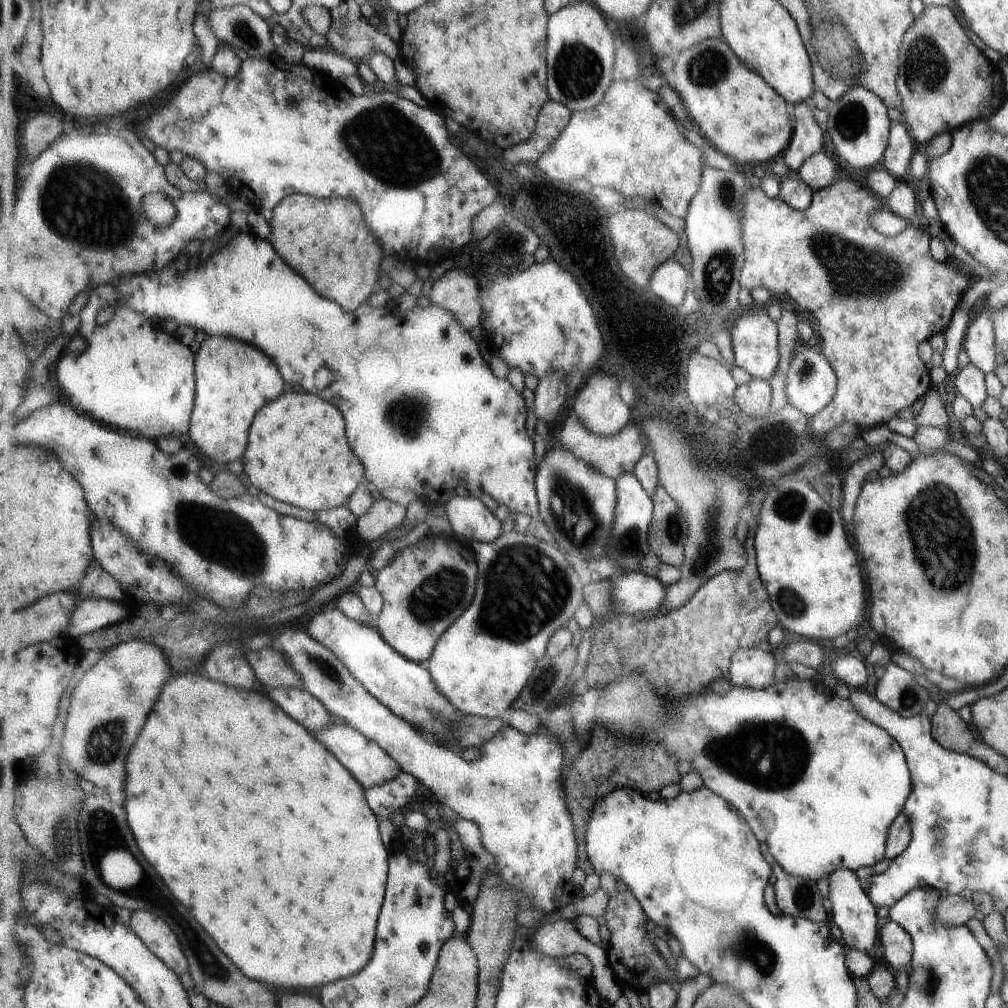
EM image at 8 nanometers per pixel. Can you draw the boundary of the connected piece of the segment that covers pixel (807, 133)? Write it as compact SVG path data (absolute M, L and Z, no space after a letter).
M797 102L791 106L791 118L793 139L781 160L791 171L797 173L799 166L809 156L823 150L823 132L815 123L805 102Z

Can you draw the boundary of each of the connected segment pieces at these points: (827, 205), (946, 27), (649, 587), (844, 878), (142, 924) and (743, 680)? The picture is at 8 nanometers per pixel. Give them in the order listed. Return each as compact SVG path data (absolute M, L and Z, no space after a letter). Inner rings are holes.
M838 178L833 184L829 184L827 188L815 190L812 194L813 197L809 208L803 211L795 211L783 199L769 198L760 186L749 186L747 188L747 194L743 198L745 208L743 208L743 216L741 216L741 234L743 234L745 258L747 260L745 260L745 266L742 269L740 284L742 288L749 290L749 292L755 288L764 288L775 298L778 294L788 295L799 308L807 310L817 320L817 334L821 338L821 354L825 354L825 358L829 358L829 362L833 362L833 370L837 370L837 398L833 398L833 402L825 410L821 410L821 414L813 414L811 418L808 418L808 431L811 432L811 436L818 443L821 443L825 434L839 426L841 422L853 422L859 433L861 430L886 424L896 416L899 410L911 407L913 402L923 397L931 389L929 371L917 355L917 344L927 341L932 335L937 332L944 332L947 329L952 311L957 307L964 294L963 290L967 288L967 282L970 279L965 278L959 272L955 272L945 262L933 260L929 252L931 238L928 234L922 234L918 231L915 225L908 226L901 230L899 234L891 237L879 234L869 224L869 212L879 210L879 202L875 200L870 192L863 190L861 186L857 186L850 179Z
M925 6L919 18L905 30L898 51L895 88L901 102L901 121L910 138L923 147L935 136L950 134L973 120L987 119L1007 100L1002 75L993 57L974 41L945 6Z
M638 572L617 573L612 578L613 590L611 590L611 604L621 614L621 610L631 614L651 614L663 608L663 602L667 600L667 586L657 577L647 576Z
M842 867L829 874L827 882L829 883L827 886L828 899L831 902L830 914L833 914L830 926L838 929L837 932L842 935L842 940L849 949L867 954L875 944L876 932L880 923L871 900L867 898L867 894L853 871Z
M137 910L131 916L131 928L145 946L177 975L189 971L187 956L181 948L181 942L176 932L162 917L153 911Z
M756 648L740 649L733 654L730 682L739 687L769 689L776 684L775 670L780 659Z

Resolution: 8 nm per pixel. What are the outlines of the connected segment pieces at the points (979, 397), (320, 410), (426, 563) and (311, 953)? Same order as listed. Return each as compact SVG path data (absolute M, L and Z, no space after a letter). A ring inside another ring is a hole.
M968 363L965 368L958 370L952 376L951 383L955 393L962 396L972 409L980 408L987 397L984 388L984 374L973 364Z
M308 391L285 392L261 408L248 442L241 461L250 484L301 509L318 513L346 506L365 480L365 466L349 446L343 414Z
M430 533L423 540L403 548L389 561L389 565L374 573L374 586L383 594L384 610L375 623L382 638L399 654L411 662L423 664L433 657L437 642L472 605L476 597L480 570L471 545L462 543L456 536L446 537Z
M183 674L183 676L173 676L165 684L165 690L161 692L161 702L157 702L153 714L149 714L149 722L145 724L145 730L141 732L141 738L137 740L137 746L133 748L133 754L129 754L129 782L127 782L125 810L129 810L129 826L131 826L137 842L139 842L141 852L145 854L145 858L151 862L151 866L157 870L157 874L165 880L165 884L171 888L175 898L183 906L189 906L189 910L193 910L193 916L197 918L197 922L201 922L201 926L213 936L213 940L221 946L221 950L225 950L225 954L229 954L229 958L233 958L233 962L237 962L237 968L241 972L245 972L251 979L257 978L256 981L264 985L271 984L271 986L279 986L279 988L317 988L317 986L323 986L323 984L329 985L329 982L333 984L333 982L351 978L357 972L361 974L371 964L373 960L371 956L375 954L373 952L373 948L375 948L375 932L377 932L377 920L379 920L379 914L381 914L383 898L386 896L385 882L388 883L389 879L391 851L385 848L385 844L381 840L379 822L377 822L377 816L373 813L372 807L369 806L365 792L364 787L337 760L336 756L327 750L305 726L301 726L291 716L287 716L285 710L281 710L281 706L277 706L269 698L268 694L239 690L235 686L227 686L227 684L221 684L221 682L213 682L211 678L203 678L201 674Z

